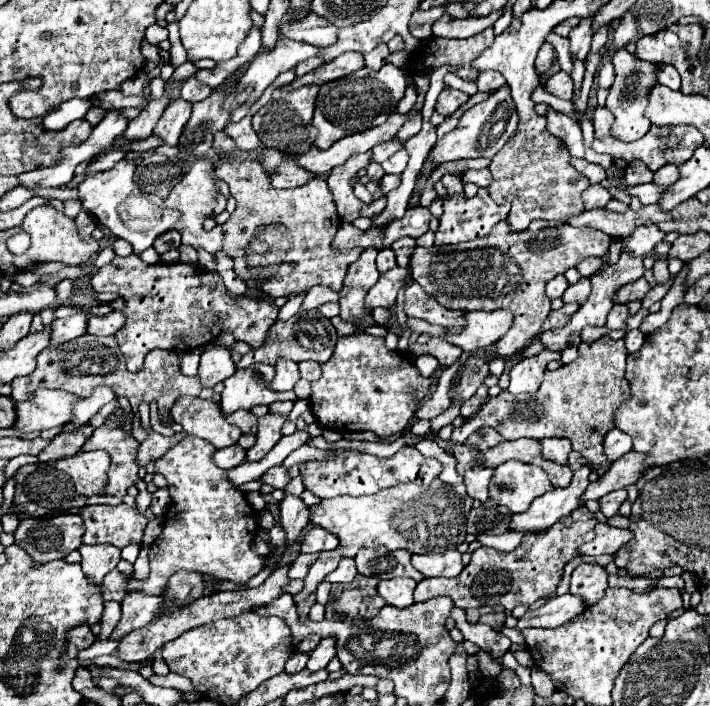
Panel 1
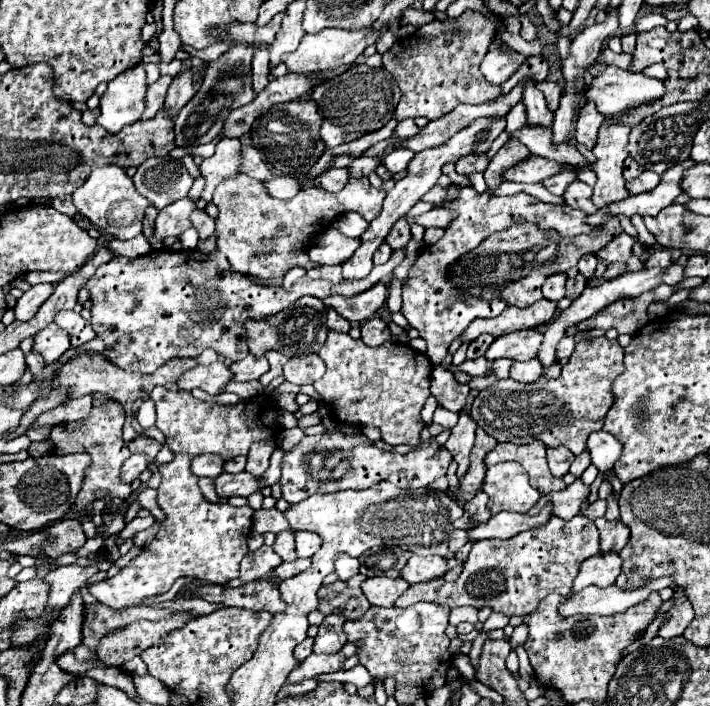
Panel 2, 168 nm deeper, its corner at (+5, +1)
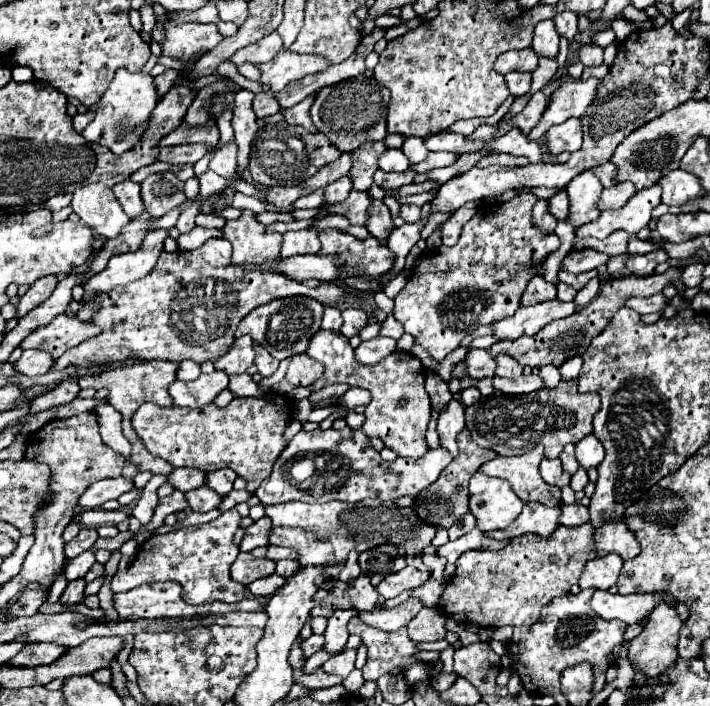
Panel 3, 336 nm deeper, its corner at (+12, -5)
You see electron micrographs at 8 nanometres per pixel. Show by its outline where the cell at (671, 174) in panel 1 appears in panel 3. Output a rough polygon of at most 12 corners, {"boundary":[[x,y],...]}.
{"boundary":[[632,182],[604,190],[600,210],[622,208],[634,194]]}

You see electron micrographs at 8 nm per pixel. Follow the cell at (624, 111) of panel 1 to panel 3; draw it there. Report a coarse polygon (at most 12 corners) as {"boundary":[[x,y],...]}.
{"boundary":[[594,170],[566,186],[576,226],[600,216],[596,204],[604,186]]}

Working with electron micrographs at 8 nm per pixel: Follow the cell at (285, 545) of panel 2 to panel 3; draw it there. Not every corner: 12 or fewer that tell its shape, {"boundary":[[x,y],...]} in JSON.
{"boundary":[[296,560],[276,562],[276,574],[290,578],[300,562]]}

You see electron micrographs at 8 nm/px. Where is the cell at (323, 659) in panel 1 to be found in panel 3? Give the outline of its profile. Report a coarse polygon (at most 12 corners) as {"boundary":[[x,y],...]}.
{"boundary":[[336,610],[324,632],[324,652],[340,654],[356,610]]}

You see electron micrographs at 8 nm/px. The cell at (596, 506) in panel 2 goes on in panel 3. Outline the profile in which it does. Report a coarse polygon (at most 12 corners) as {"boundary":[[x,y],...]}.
{"boundary":[[582,504],[562,506],[560,524],[580,526],[588,522],[588,508]]}

